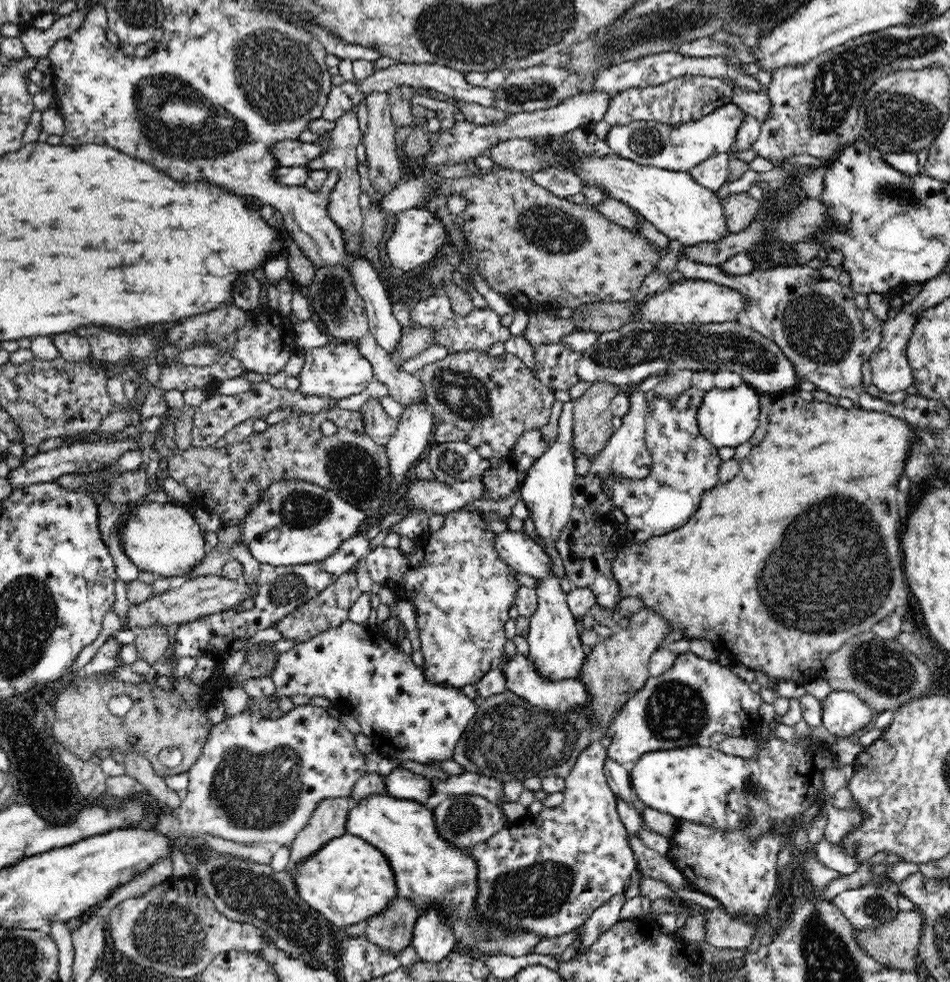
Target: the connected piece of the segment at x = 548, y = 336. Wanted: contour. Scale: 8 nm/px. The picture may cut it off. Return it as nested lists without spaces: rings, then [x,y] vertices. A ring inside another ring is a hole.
[[[538,310],[537,312],[531,312],[523,336],[534,348],[542,344],[559,342],[562,338],[566,338],[567,334],[580,330],[581,328],[574,325],[572,318],[552,317],[542,310]]]

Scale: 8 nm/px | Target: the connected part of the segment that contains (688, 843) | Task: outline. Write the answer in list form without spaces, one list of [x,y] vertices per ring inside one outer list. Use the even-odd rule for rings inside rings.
[[[680,819],[674,836],[669,838],[668,858],[682,871],[685,880],[698,892],[707,894],[724,905],[726,912],[736,919],[755,920],[767,912],[769,900],[776,895],[777,866],[776,859],[782,842],[776,834],[764,835],[757,843],[751,843],[742,832],[723,832],[720,828],[707,827],[704,824]]]

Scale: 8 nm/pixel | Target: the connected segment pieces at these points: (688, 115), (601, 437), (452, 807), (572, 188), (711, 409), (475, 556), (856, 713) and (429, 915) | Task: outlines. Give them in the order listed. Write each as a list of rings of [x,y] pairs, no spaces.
[[[686,75],[658,86],[631,88],[615,93],[603,118],[612,127],[647,120],[677,127],[677,124],[694,122],[732,103],[733,88],[725,83],[717,77]]]
[[[596,381],[573,404],[573,446],[584,455],[597,455],[615,431],[611,402],[622,388],[608,381]]]
[[[476,795],[450,796],[444,802],[440,802],[432,811],[434,821],[437,822],[438,833],[442,838],[458,848],[468,850],[476,844],[485,842],[511,823],[509,817],[505,815],[505,810],[500,809],[500,806],[486,798]]]
[[[550,166],[541,168],[539,171],[532,173],[532,175],[536,184],[554,193],[556,196],[570,200],[574,194],[582,192],[583,182],[581,177],[569,168]]]
[[[745,382],[738,387],[733,385],[721,389],[716,386],[712,387],[709,391],[705,391],[697,416],[698,427],[702,436],[706,437],[710,444],[718,448],[722,448],[722,446],[736,448],[750,440],[759,424],[759,396],[760,393]]]
[[[458,510],[445,513],[443,527],[435,533],[430,533],[428,531],[420,539],[417,539],[414,544],[415,549],[408,557],[400,552],[398,546],[396,548],[388,548],[383,544],[374,547],[365,555],[366,568],[373,582],[377,582],[381,587],[389,587],[390,590],[396,594],[397,600],[408,600],[408,602],[413,604],[417,628],[419,629],[419,638],[421,640],[421,651],[425,662],[422,669],[425,672],[426,680],[428,680],[430,684],[437,684],[438,686],[445,685],[446,688],[454,687],[459,689],[466,686],[466,684],[475,685],[488,671],[501,669],[503,667],[501,656],[504,655],[504,643],[507,640],[504,634],[504,624],[506,624],[506,621],[509,619],[508,609],[515,604],[515,596],[517,595],[518,587],[521,586],[516,579],[517,571],[511,566],[508,566],[505,561],[502,561],[502,558],[498,555],[494,532],[486,530],[486,521],[479,512],[480,511],[466,512],[466,510],[462,512]]]
[[[832,691],[822,703],[823,725],[836,737],[857,737],[876,712],[850,691]]]
[[[433,910],[420,912],[413,928],[411,945],[420,960],[440,962],[457,945],[450,923]]]

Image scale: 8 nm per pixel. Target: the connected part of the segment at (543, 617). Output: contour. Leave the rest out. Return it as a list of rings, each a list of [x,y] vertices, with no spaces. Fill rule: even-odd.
[[[548,575],[545,579],[538,579],[535,588],[538,606],[531,614],[527,642],[529,657],[538,669],[538,675],[548,681],[557,682],[560,679],[581,679],[581,668],[584,667],[585,654],[576,627],[576,618],[567,603],[567,595],[560,587],[558,576]]]

